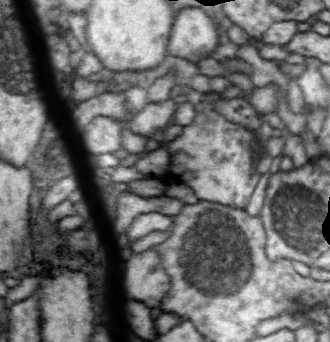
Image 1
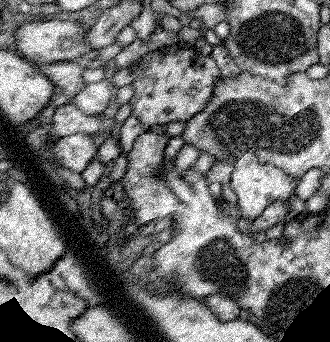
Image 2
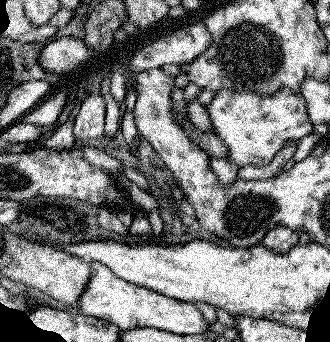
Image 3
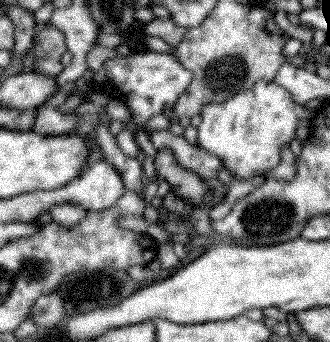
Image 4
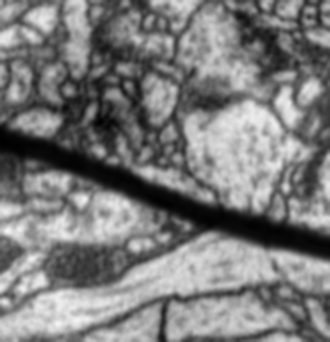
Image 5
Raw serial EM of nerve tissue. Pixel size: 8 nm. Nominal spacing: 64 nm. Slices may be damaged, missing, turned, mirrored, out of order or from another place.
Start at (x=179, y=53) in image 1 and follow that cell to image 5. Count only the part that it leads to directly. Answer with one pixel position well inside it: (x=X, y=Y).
(x=39, y=122)

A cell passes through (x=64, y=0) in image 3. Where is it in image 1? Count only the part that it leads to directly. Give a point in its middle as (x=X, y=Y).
(x=279, y=32)

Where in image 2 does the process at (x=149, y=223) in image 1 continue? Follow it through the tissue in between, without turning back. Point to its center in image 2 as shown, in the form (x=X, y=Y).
(x=187, y=156)

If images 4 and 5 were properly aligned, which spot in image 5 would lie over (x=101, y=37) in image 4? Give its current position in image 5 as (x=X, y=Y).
(x=101, y=67)

